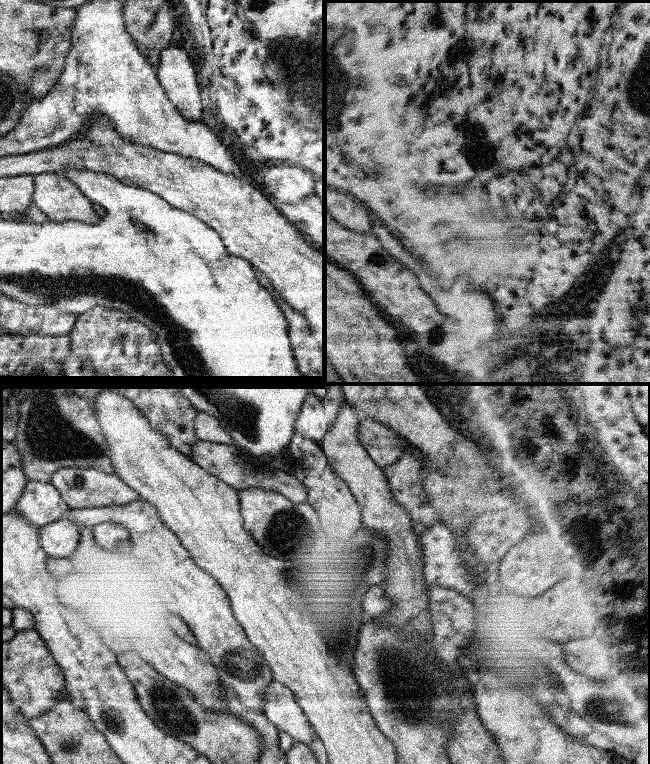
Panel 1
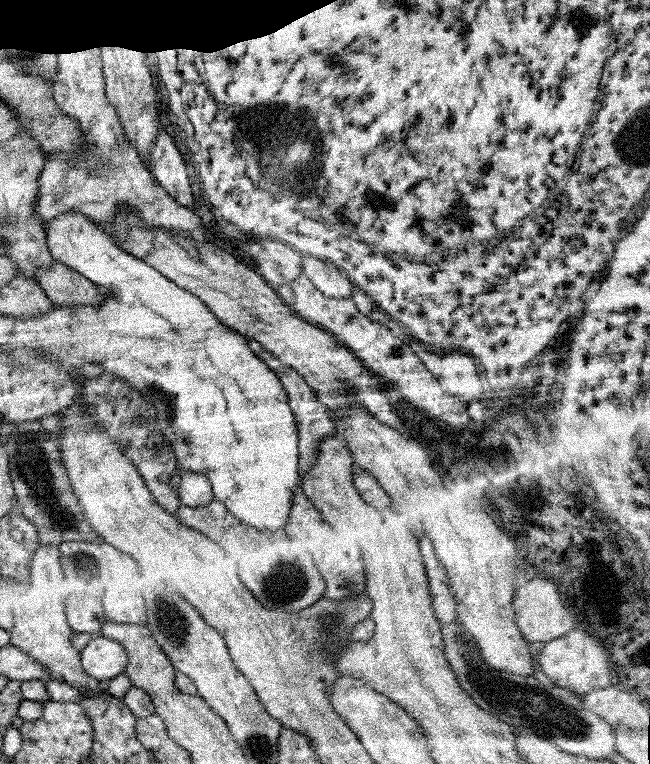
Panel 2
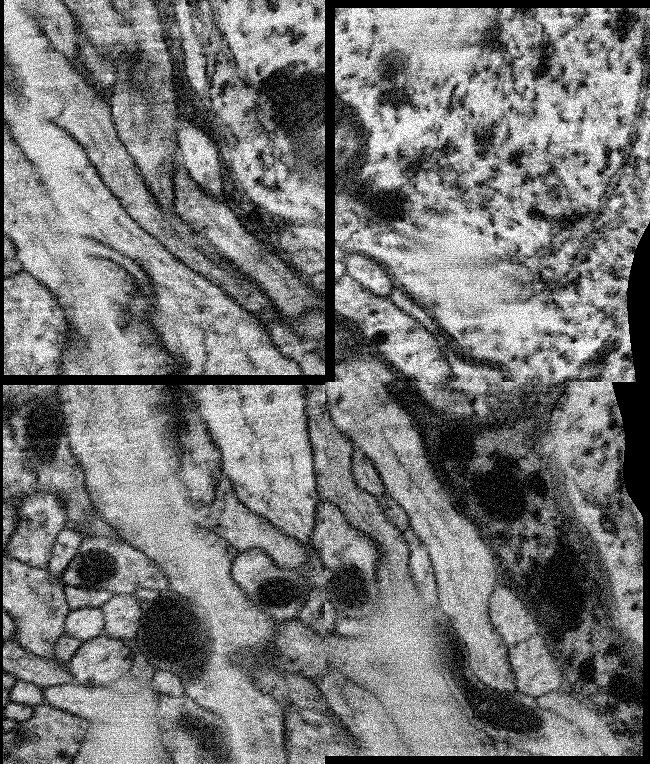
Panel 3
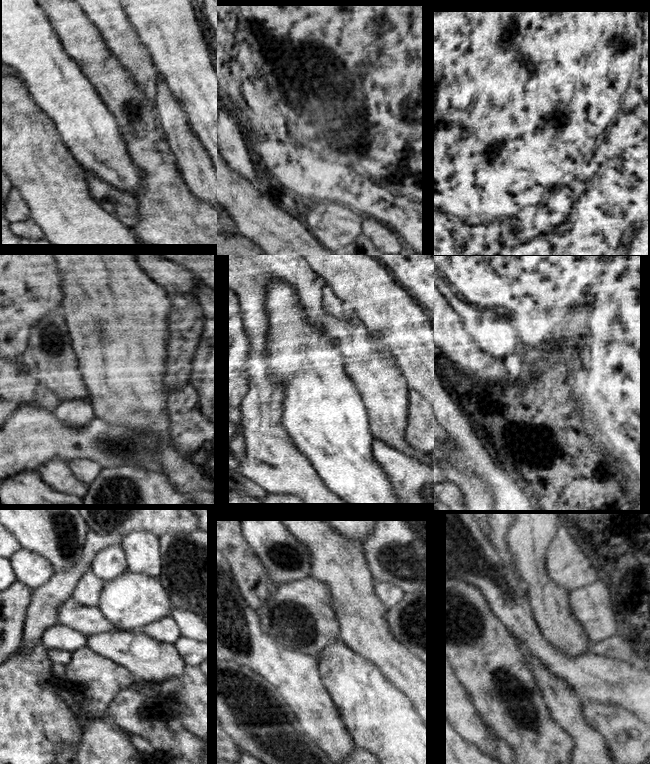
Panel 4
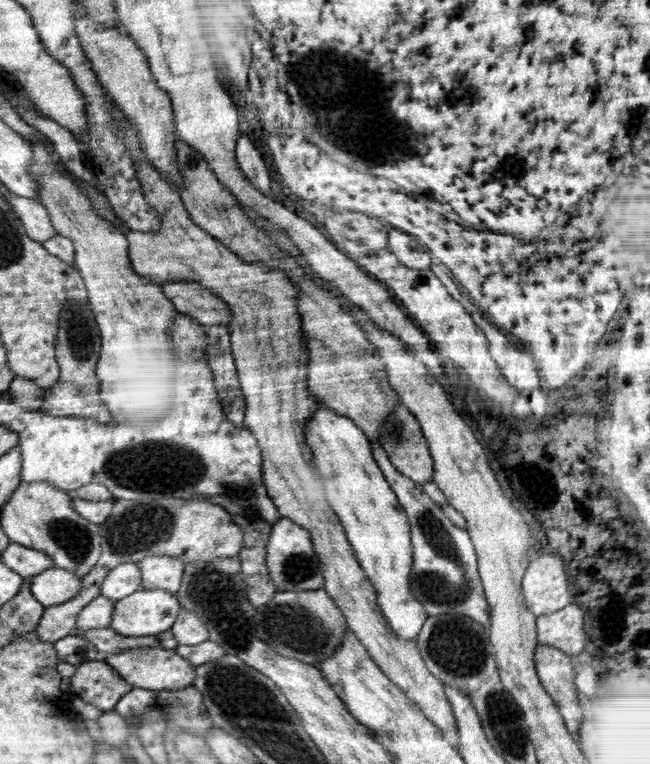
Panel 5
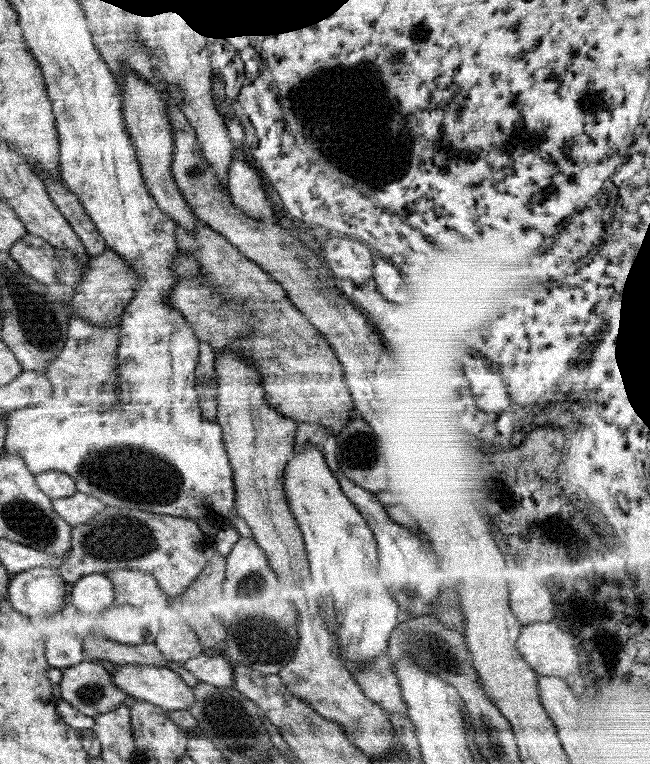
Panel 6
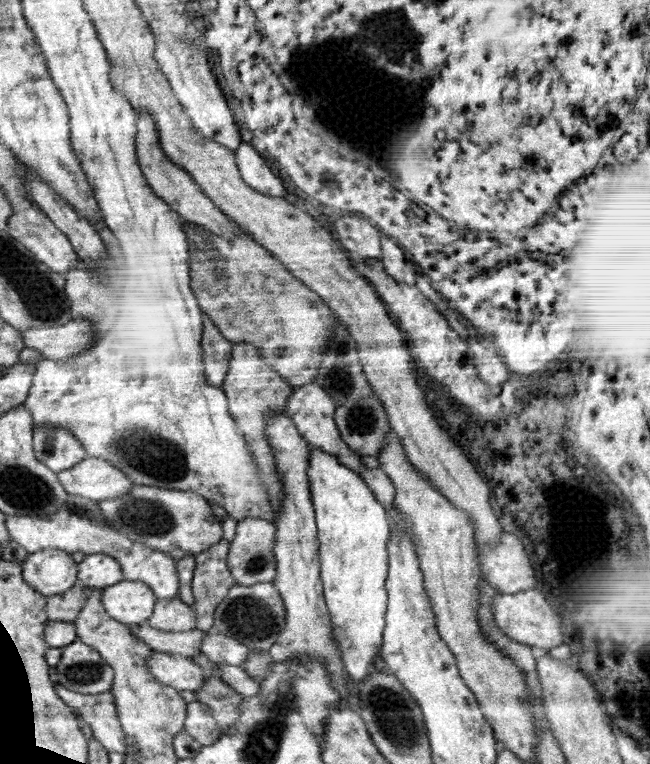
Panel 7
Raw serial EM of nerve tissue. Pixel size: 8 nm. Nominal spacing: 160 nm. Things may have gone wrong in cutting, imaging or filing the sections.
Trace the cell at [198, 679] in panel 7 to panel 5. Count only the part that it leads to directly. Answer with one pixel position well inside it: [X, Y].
[163, 670]

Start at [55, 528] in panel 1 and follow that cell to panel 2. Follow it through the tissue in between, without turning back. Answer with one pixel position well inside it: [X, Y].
[86, 614]

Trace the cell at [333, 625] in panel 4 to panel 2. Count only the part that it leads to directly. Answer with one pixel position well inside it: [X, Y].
[402, 660]

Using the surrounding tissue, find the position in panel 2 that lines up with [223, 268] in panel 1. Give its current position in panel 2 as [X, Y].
[215, 341]

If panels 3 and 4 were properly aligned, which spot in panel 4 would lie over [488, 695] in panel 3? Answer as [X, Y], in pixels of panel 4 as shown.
[547, 641]

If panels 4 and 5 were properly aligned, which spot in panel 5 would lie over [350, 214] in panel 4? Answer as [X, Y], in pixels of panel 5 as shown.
[365, 218]

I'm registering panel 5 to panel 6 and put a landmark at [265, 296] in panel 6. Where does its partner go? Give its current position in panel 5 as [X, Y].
[283, 283]

